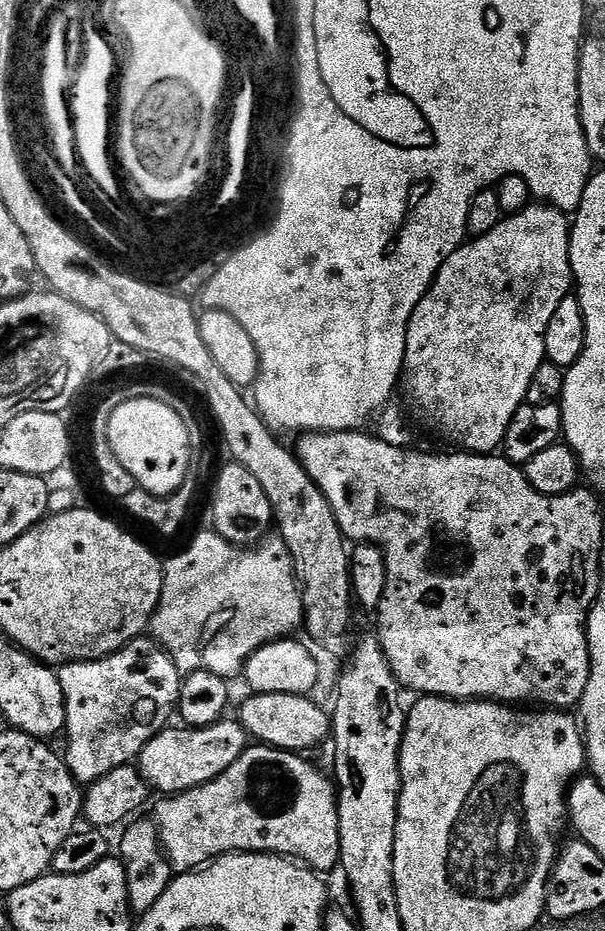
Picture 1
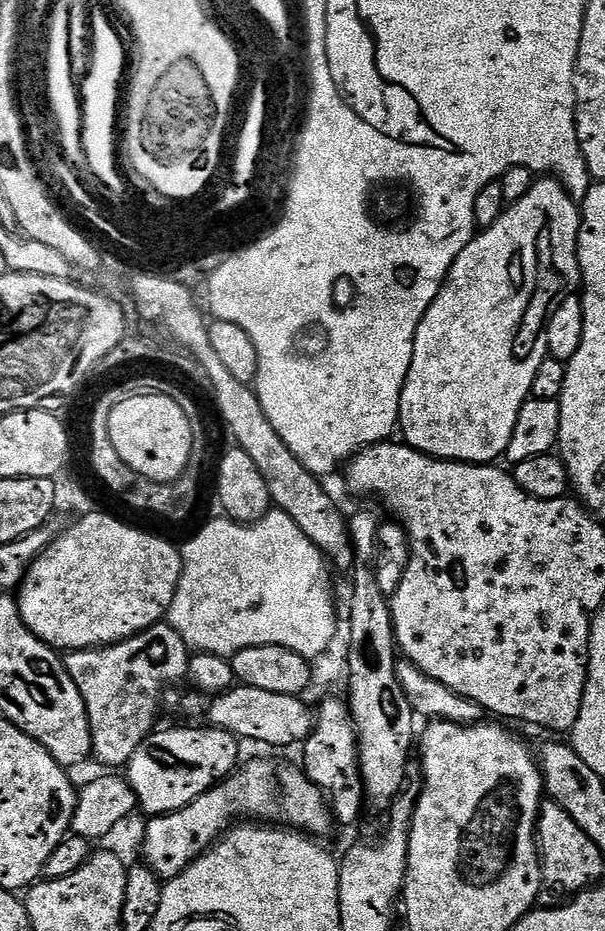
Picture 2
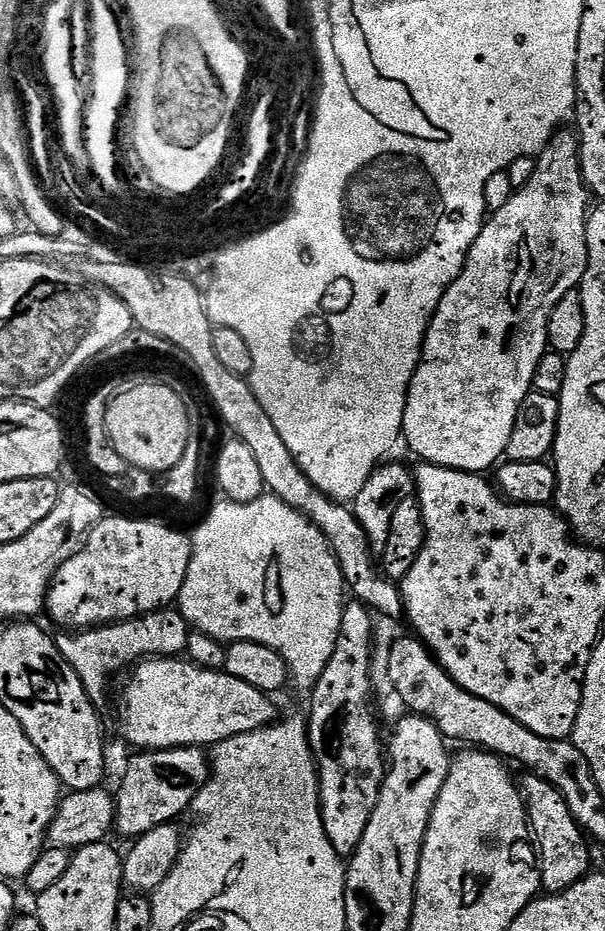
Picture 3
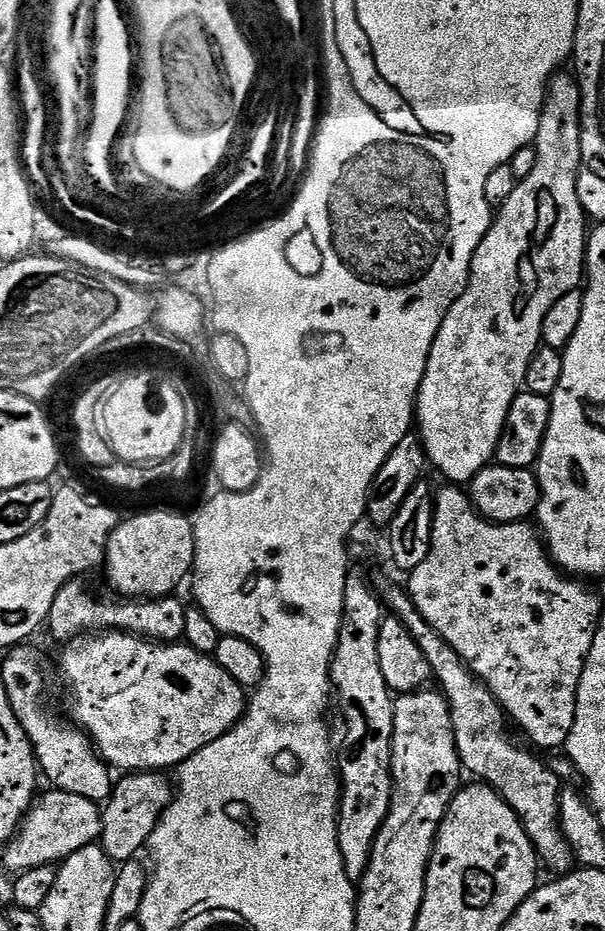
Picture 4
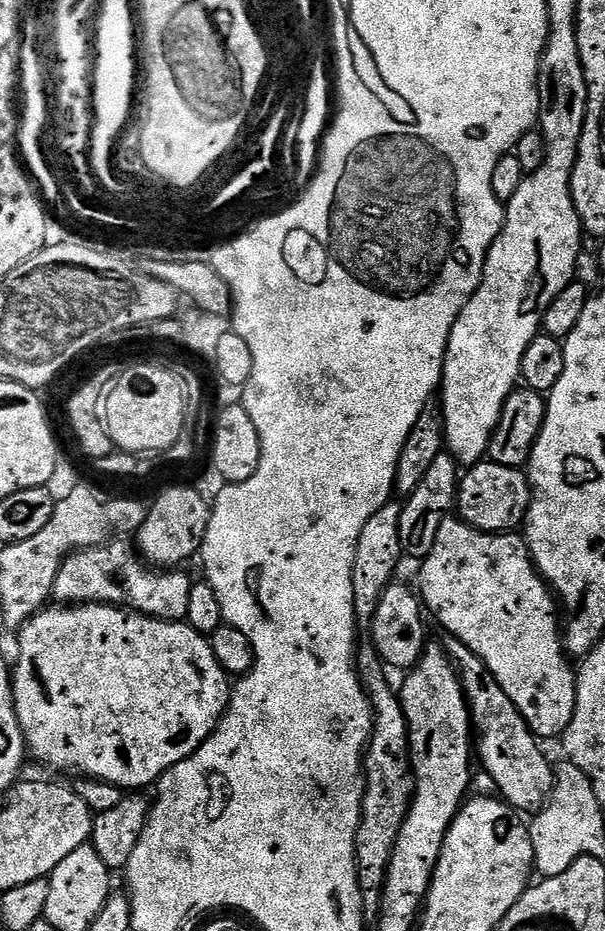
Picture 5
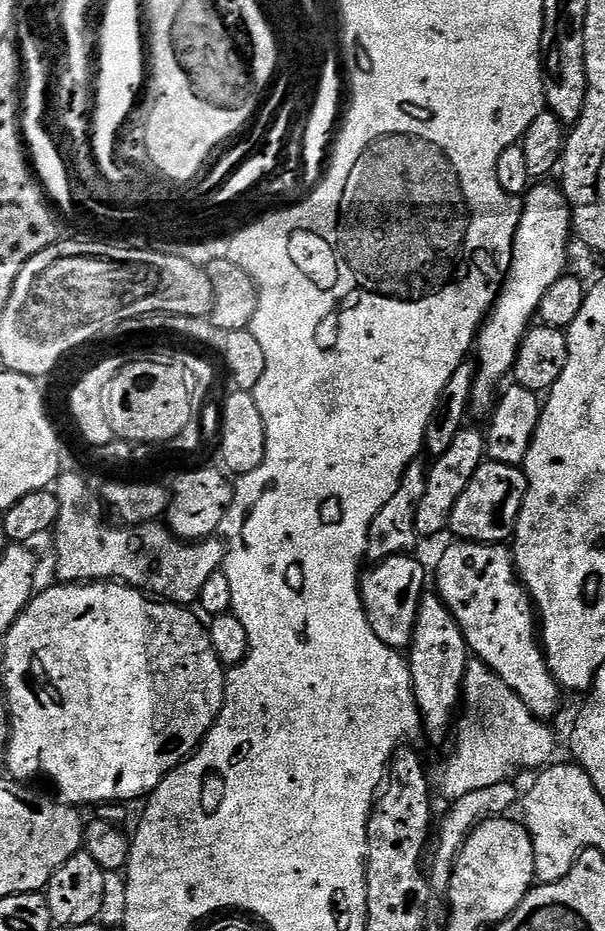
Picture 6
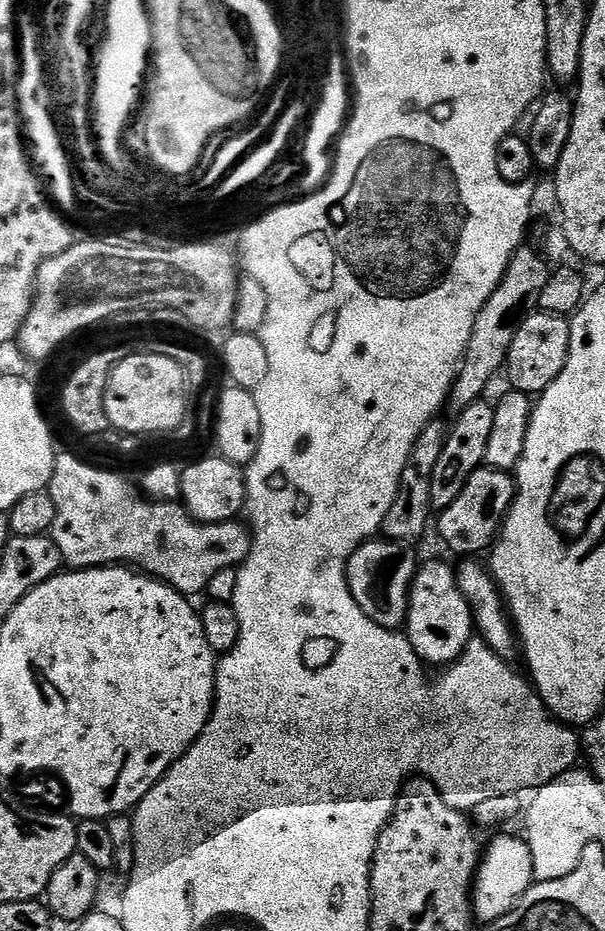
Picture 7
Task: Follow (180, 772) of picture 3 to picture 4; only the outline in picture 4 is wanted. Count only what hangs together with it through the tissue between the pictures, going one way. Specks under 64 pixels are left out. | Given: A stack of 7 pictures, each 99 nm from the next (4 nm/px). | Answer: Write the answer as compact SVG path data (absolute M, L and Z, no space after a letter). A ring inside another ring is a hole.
M159 771L134 772L121 775L115 781L112 795L102 808L104 828L100 831L98 841L104 853L114 862L137 859L140 847L147 845L152 839L152 831L160 820L160 815L170 806L174 795L173 785L169 777Z

